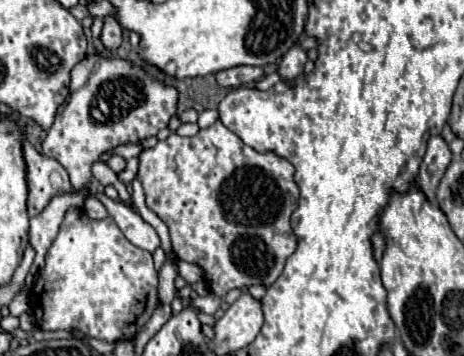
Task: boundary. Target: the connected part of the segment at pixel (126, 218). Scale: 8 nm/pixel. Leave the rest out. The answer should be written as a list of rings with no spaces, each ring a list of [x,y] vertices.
[[[90,191],[89,196],[96,197],[107,208],[109,216],[117,222],[117,226],[121,228],[121,232],[125,234],[125,238],[129,242],[133,242],[135,246],[143,248],[143,250],[149,250],[153,252],[157,246],[159,246],[159,236],[157,232],[153,230],[151,224],[147,224],[135,210],[127,208],[125,204],[121,202],[115,202],[115,200],[109,200],[103,193],[93,193]]]

